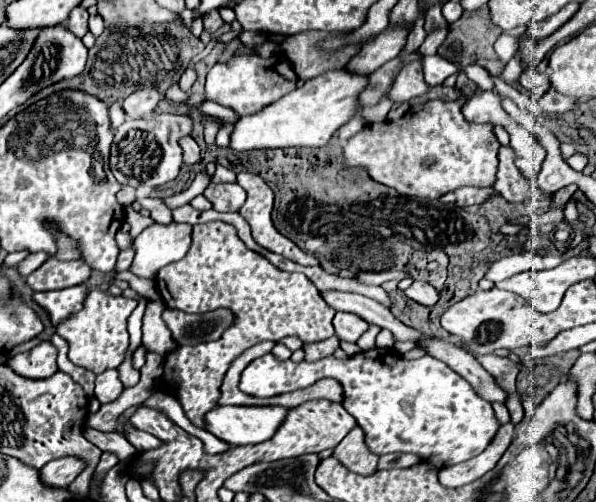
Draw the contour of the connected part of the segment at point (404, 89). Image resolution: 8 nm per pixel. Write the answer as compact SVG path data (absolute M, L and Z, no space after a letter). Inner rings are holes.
M420 60L412 62L412 64L406 64L400 74L396 76L390 92L388 92L388 100L392 100L394 104L400 104L400 102L408 102L412 98L418 98L418 96L424 96L430 92L432 86L426 84L424 76L422 76L422 64Z

